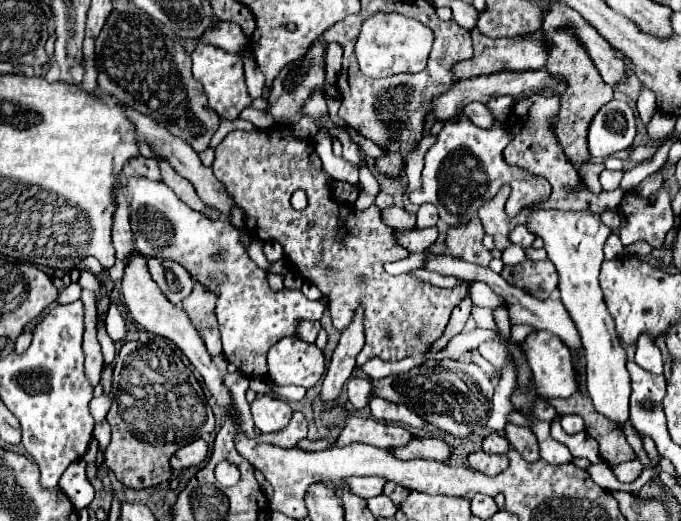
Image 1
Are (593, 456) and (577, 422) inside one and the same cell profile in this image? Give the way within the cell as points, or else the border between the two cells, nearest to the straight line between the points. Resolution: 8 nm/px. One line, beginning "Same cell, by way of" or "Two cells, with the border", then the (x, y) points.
Two cells, with the border (560, 421), (561, 427), (565, 430), (565, 433), (567, 433), (567, 435), (576, 435), (577, 433), (580, 433), (584, 430)

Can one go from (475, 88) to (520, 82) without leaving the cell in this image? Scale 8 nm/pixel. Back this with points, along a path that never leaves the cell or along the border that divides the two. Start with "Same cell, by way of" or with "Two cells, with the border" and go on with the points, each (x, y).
Same cell, by way of (498, 85)

